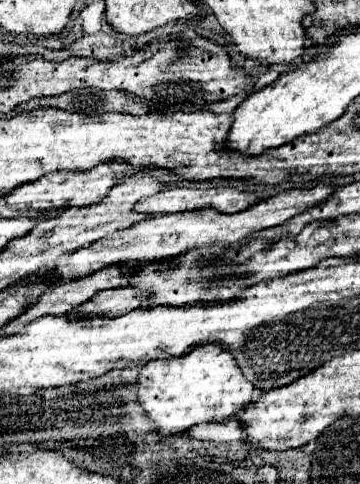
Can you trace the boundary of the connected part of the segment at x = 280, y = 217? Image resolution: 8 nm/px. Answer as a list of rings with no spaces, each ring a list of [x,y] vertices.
[[[318,184],[316,188],[310,190],[286,190],[280,192],[274,198],[262,200],[252,204],[250,208],[236,212],[236,214],[222,214],[216,210],[198,210],[198,212],[188,212],[188,214],[166,214],[160,218],[150,218],[140,224],[130,226],[128,230],[118,232],[116,236],[98,240],[96,244],[88,248],[80,248],[70,254],[70,264],[60,266],[52,278],[60,280],[72,280],[72,278],[82,278],[84,274],[94,274],[96,270],[102,270],[104,266],[110,266],[112,260],[120,258],[130,258],[130,256],[140,256],[140,258],[174,258],[180,256],[180,252],[196,248],[196,246],[208,246],[208,244],[236,244],[244,240],[246,236],[284,224],[288,218],[318,206],[320,202],[328,200],[328,196],[334,192],[334,186]]]

